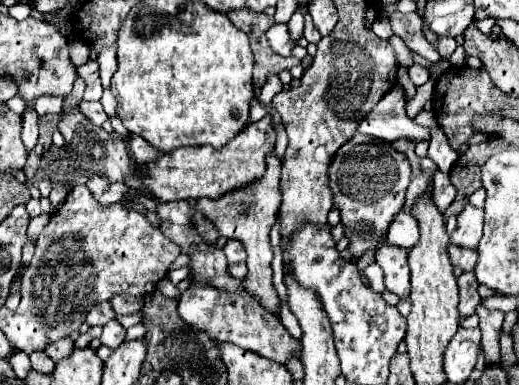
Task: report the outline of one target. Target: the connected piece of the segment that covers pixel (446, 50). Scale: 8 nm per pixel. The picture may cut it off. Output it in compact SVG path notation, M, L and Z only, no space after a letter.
M427 24L423 26L423 30L425 30L427 40L439 48L439 54L441 54L443 58L449 58L449 56L455 52L455 48L457 48L455 38L443 38L443 36L437 36L435 32L429 32L429 26L427 26Z

